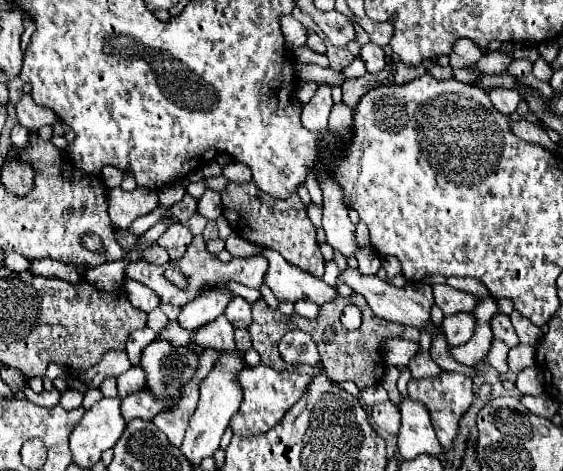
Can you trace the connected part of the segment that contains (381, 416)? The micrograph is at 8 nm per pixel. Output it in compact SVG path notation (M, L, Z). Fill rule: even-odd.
M391 401L373 405L373 419L379 425L379 429L383 429L391 435L397 435L399 425L401 425L401 413L399 413L397 405L393 405Z

